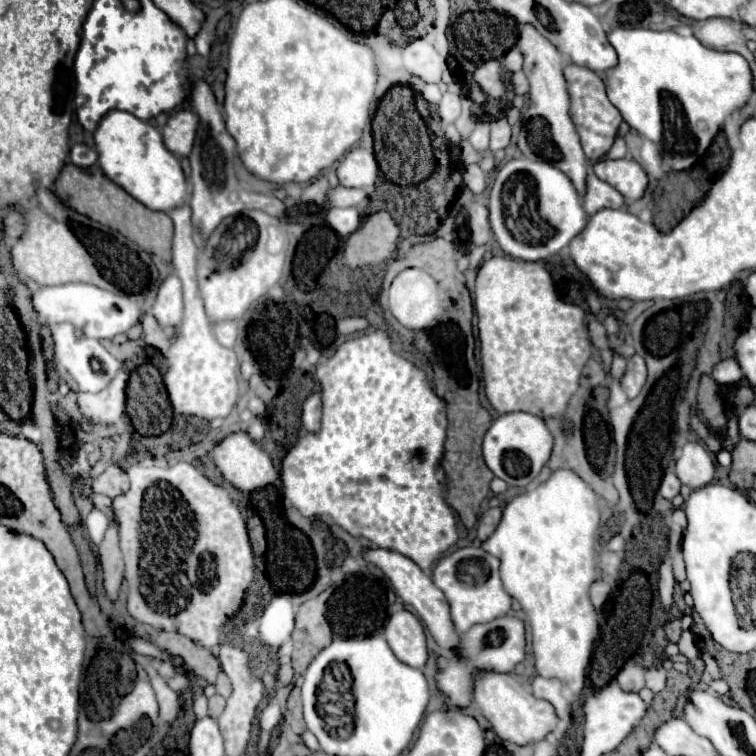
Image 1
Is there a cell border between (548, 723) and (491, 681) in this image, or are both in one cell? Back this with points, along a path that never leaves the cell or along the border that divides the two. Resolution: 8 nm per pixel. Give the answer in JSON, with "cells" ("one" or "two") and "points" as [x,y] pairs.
{"cells":"one","points":[[519,702]]}

